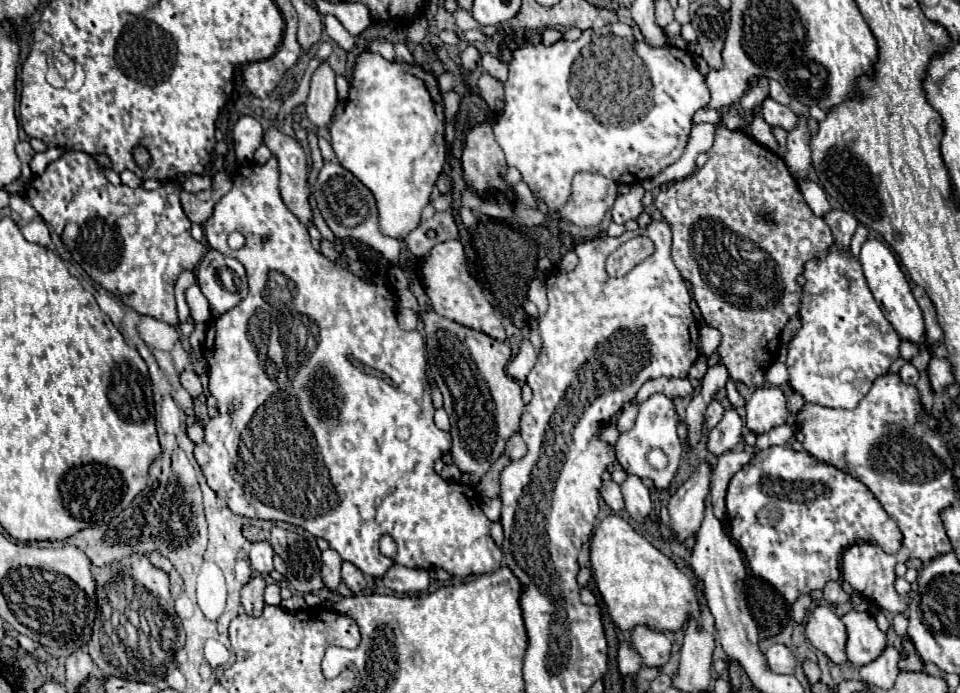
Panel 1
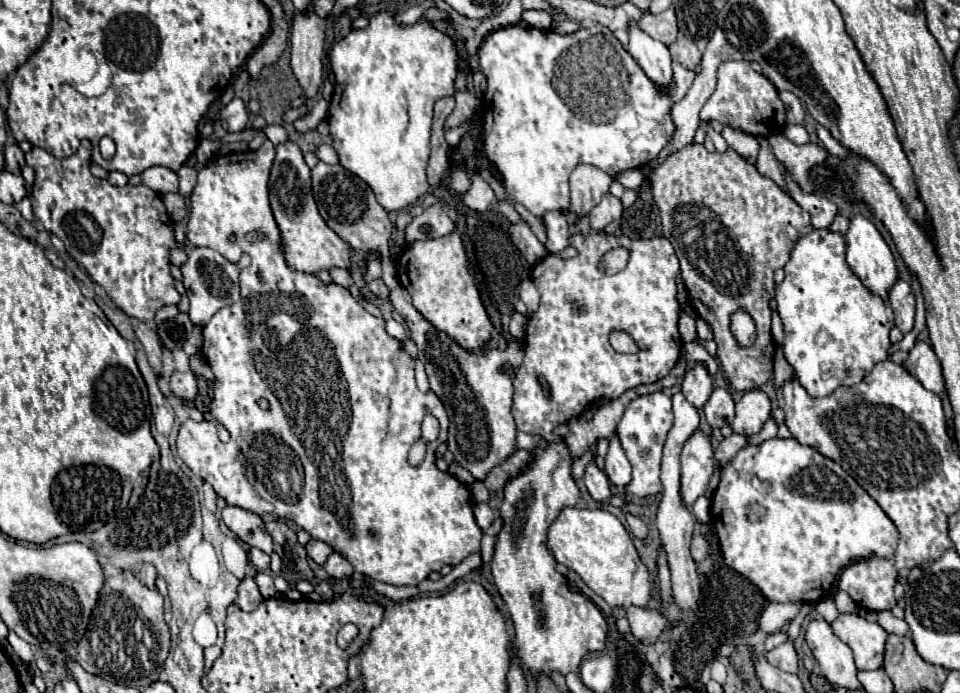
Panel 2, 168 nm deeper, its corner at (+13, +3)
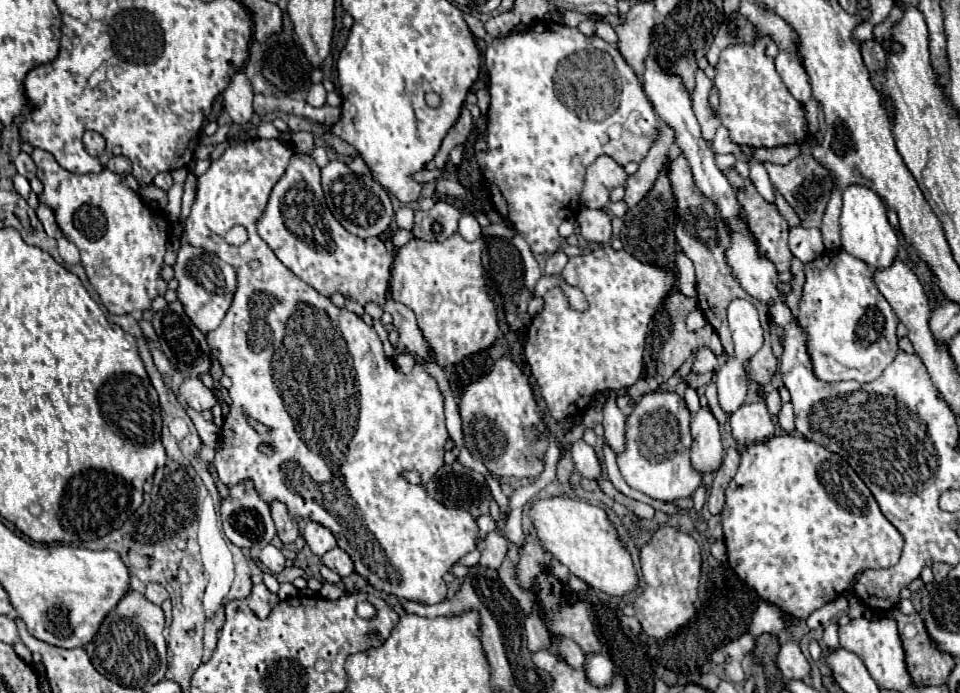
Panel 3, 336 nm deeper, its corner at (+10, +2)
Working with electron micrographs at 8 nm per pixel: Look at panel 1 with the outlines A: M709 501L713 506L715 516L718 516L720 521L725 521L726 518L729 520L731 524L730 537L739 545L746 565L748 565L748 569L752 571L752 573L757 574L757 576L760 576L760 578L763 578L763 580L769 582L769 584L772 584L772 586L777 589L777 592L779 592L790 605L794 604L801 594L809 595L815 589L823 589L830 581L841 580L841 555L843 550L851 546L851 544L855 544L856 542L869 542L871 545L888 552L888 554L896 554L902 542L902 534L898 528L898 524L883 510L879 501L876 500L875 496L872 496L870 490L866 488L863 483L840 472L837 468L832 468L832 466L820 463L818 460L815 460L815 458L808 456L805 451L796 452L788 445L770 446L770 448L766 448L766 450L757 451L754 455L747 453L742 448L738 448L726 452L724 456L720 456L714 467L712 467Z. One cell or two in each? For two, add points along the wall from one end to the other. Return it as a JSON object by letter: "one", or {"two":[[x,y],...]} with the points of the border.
{"A":{"two":[[752,455],[730,477],[727,484],[725,494],[727,517]]}}

